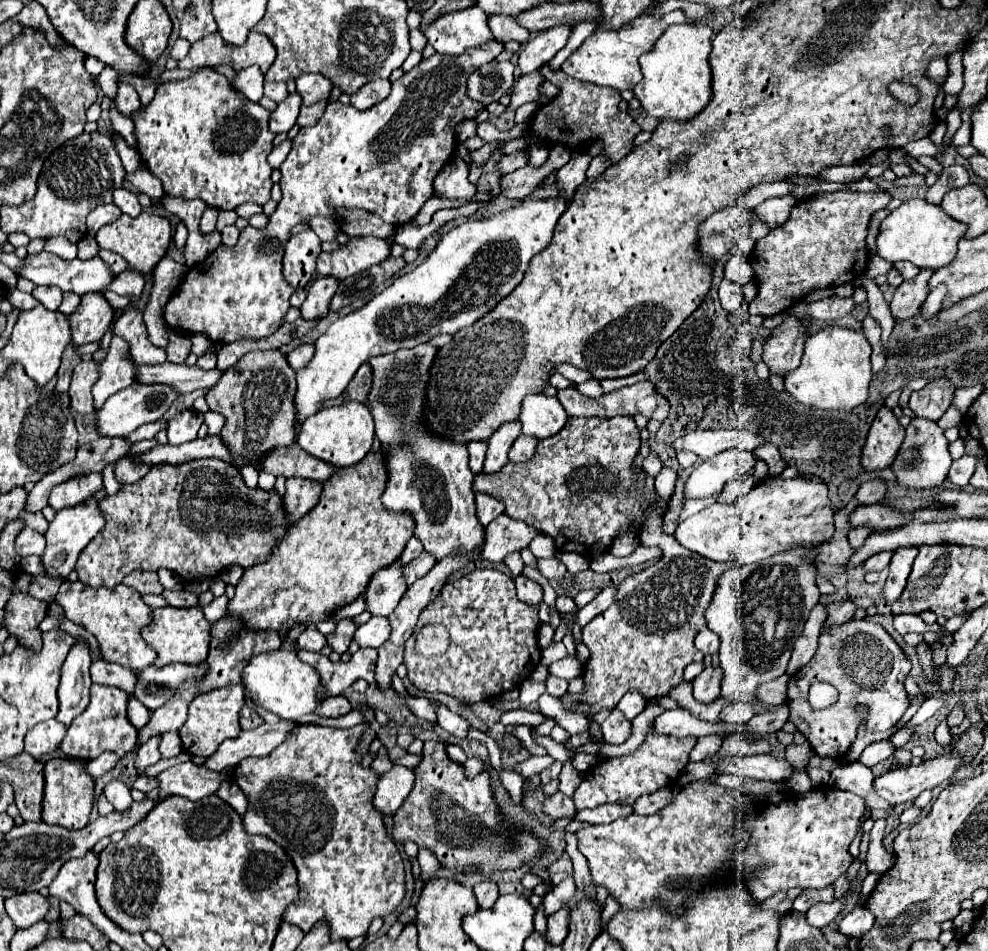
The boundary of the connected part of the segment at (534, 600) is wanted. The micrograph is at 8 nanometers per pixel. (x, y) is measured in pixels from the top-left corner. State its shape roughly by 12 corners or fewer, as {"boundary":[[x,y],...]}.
{"boundary":[[519,574],[515,578],[517,598],[527,604],[543,600],[543,588]]}

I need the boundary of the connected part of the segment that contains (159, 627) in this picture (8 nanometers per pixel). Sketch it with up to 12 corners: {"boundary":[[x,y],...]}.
{"boundary":[[199,606],[153,610],[141,630],[155,666],[199,664],[211,622]]}

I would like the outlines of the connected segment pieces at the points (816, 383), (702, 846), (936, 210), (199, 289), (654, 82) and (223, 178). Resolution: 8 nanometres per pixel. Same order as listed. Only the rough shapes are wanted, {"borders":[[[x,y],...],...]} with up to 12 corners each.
{"borders":[[[827,326],[785,376],[797,402],[851,410],[867,400],[871,344]],[[685,786],[579,830],[595,884],[669,914],[737,882],[825,888],[869,810],[833,786],[765,804]],[[905,200],[881,222],[891,264],[937,270],[955,258],[965,224],[927,200]],[[503,52],[421,60],[373,108],[327,104],[281,164],[267,228],[193,266],[165,322],[215,344],[275,334],[297,224],[403,226]],[[669,26],[633,88],[657,120],[687,122],[713,98],[713,30]],[[213,68],[131,114],[169,196],[271,200],[269,110]]]}

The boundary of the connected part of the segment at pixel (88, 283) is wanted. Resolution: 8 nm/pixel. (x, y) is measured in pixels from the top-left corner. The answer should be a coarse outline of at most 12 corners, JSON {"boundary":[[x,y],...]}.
{"boundary":[[27,256],[19,276],[79,296],[115,280],[99,256]]}

